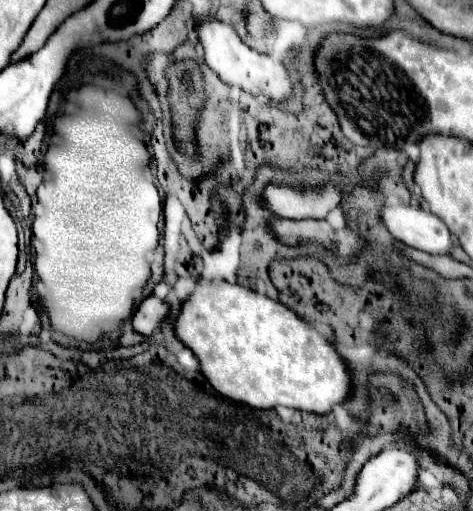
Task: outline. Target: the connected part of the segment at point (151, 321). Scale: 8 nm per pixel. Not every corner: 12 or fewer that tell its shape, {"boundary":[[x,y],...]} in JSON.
{"boundary":[[146,297],[134,311],[132,327],[150,337],[168,305]]}

